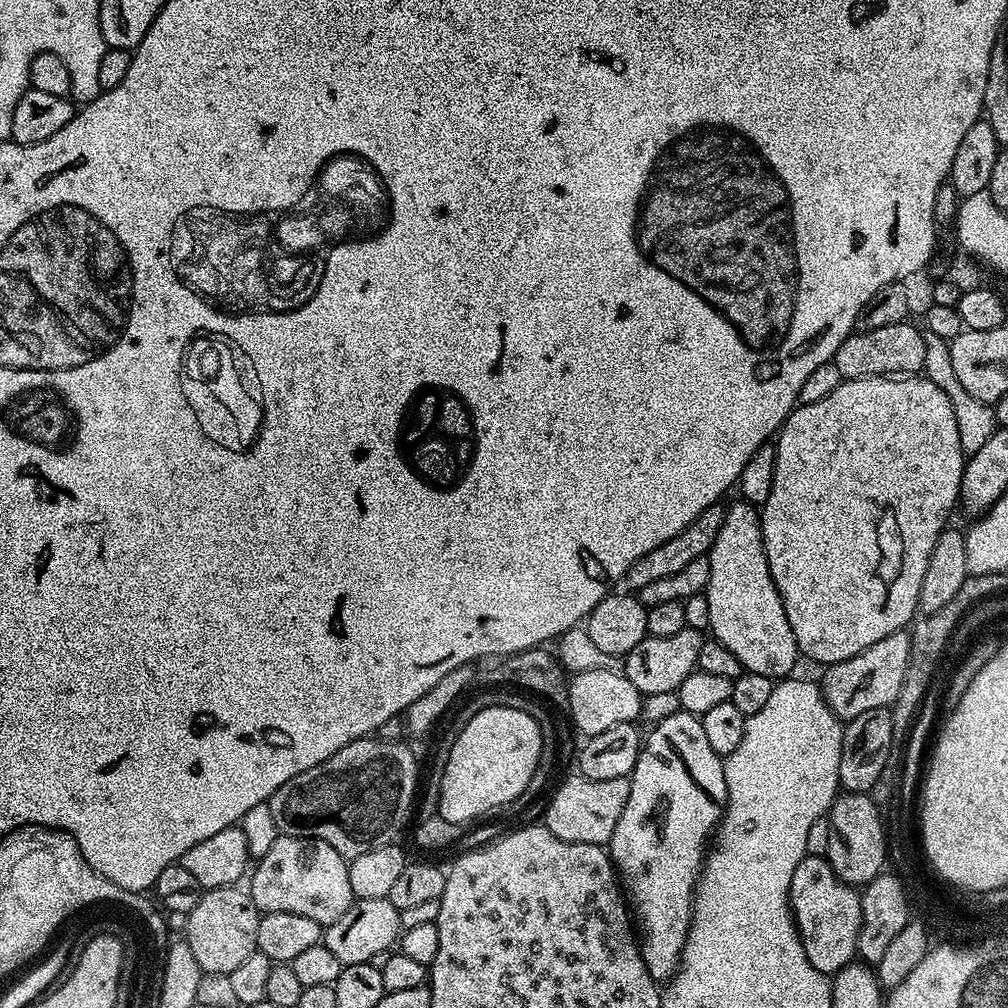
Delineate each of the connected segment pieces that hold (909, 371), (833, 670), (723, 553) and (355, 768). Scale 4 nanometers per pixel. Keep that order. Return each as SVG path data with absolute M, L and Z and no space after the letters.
M909 321L882 326L866 332L855 331L842 342L832 363L838 366L841 379L857 380L872 376L905 376L919 373L925 362L927 339L923 331Z
M901 630L882 638L882 642L874 642L874 646L859 652L854 658L827 665L823 669L822 691L824 701L828 703L833 714L841 722L847 722L858 718L858 714L866 714L866 710L891 708L902 690L911 649L911 635Z
M739 503L727 505L722 530L718 530L718 538L714 538L714 546L707 554L710 582L706 597L711 635L742 662L744 671L788 678L798 661L794 630L790 630L782 598L770 574L757 505Z
M379 738L355 740L342 746L342 750L338 750L338 754L330 754L330 758L326 758L326 762L322 762L294 778L290 778L290 782L278 786L278 790L274 790L274 794L268 799L267 804L270 806L270 814L274 814L274 822L278 826L280 835L321 840L334 846L334 850L338 850L338 854L342 854L347 861L358 858L358 854L366 854L366 850L374 850L378 846L393 843L397 839L396 835L403 830L404 823L407 822L408 815L412 812L412 803L416 800L416 756L406 745L407 743L399 740L382 740Z

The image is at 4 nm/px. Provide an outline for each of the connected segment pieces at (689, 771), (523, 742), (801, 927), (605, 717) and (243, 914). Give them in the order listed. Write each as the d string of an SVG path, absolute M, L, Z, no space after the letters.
M677 710L655 721L651 727L652 733L643 737L638 762L630 777L630 798L626 798L626 810L622 810L618 826L614 826L610 855L623 891L630 900L632 895L630 908L638 925L638 943L646 970L650 970L657 982L668 982L681 965L680 956L684 953L688 928L692 925L692 898L696 881L706 863L706 853L716 826L724 817L728 791L724 760L714 754L714 749L710 747L700 717Z
M494 704L474 715L458 734L445 769L438 776L438 814L446 818L446 822L464 826L467 820L476 820L495 808L510 805L527 790L542 754L542 744L538 722L522 710Z
M805 855L794 866L794 878L790 878L788 904L792 908L792 920L800 935L810 966L825 974L835 974L857 959L858 934L862 926L860 892L838 878L838 874L823 856Z
M586 668L575 673L568 681L566 711L572 715L572 724L587 738L602 734L613 726L622 726L639 721L642 716L642 697L634 682L624 676L623 671L612 668Z
M240 886L209 888L201 895L198 904L188 912L189 924L186 939L201 973L229 976L243 960L250 958L250 954L258 951L256 939L258 938L258 922L262 914L254 906L251 895L245 889L243 892L242 889L243 887Z

